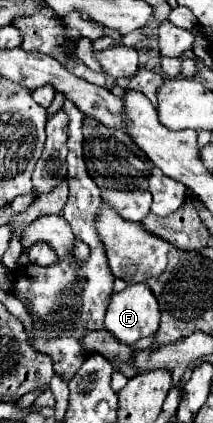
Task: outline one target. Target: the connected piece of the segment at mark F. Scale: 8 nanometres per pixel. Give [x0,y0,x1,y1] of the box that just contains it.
[105,284,159,344]

